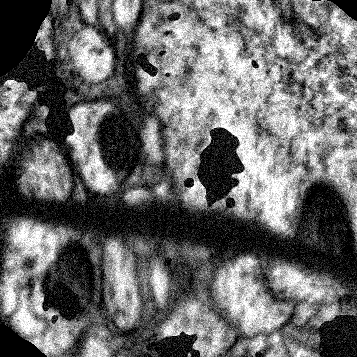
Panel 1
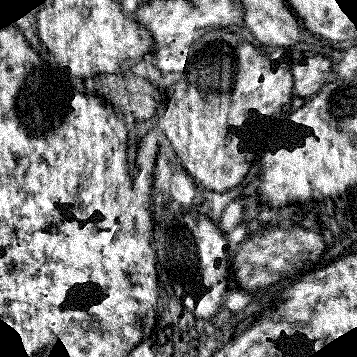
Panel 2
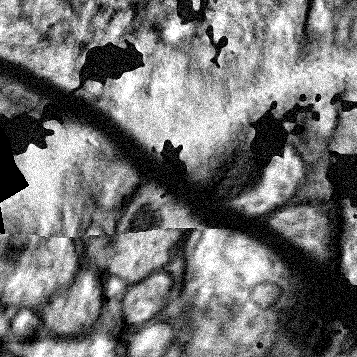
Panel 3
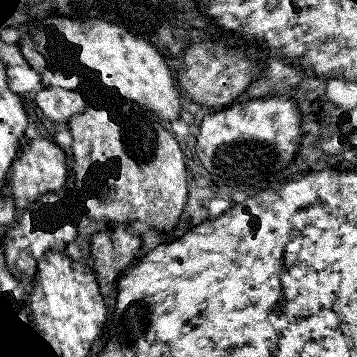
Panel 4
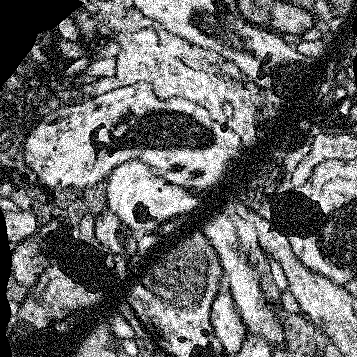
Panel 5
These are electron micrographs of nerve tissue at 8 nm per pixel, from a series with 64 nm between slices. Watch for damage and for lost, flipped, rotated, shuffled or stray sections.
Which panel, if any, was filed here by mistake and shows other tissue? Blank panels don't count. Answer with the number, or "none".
5

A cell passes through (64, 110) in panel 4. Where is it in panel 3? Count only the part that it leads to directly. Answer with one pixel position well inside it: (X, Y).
(142, 300)

